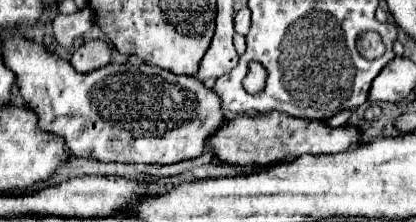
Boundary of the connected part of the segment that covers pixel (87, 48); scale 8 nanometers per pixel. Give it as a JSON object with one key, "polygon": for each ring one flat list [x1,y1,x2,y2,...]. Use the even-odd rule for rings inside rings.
{"polygon":[[87,40,73,52,71,64,79,72,91,72,95,68,107,66,109,58,111,58,111,48,103,40]]}

